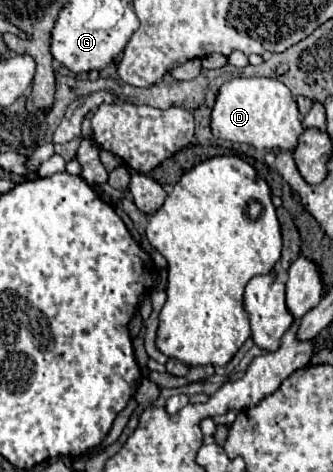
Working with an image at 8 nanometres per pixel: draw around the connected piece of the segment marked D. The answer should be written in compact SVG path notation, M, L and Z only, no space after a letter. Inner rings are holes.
M233 78L217 90L215 106L211 110L211 132L215 138L229 142L241 142L255 148L283 148L295 150L299 136L303 134L299 122L299 110L289 88L273 78Z

